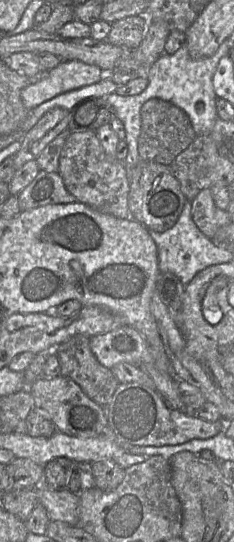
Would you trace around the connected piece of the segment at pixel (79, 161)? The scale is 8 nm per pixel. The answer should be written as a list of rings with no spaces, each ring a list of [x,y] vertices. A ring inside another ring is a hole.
[[[96,131],[72,132],[59,157],[59,174],[66,189],[78,202],[116,218],[130,218],[128,194],[129,170],[124,163],[106,155]]]

